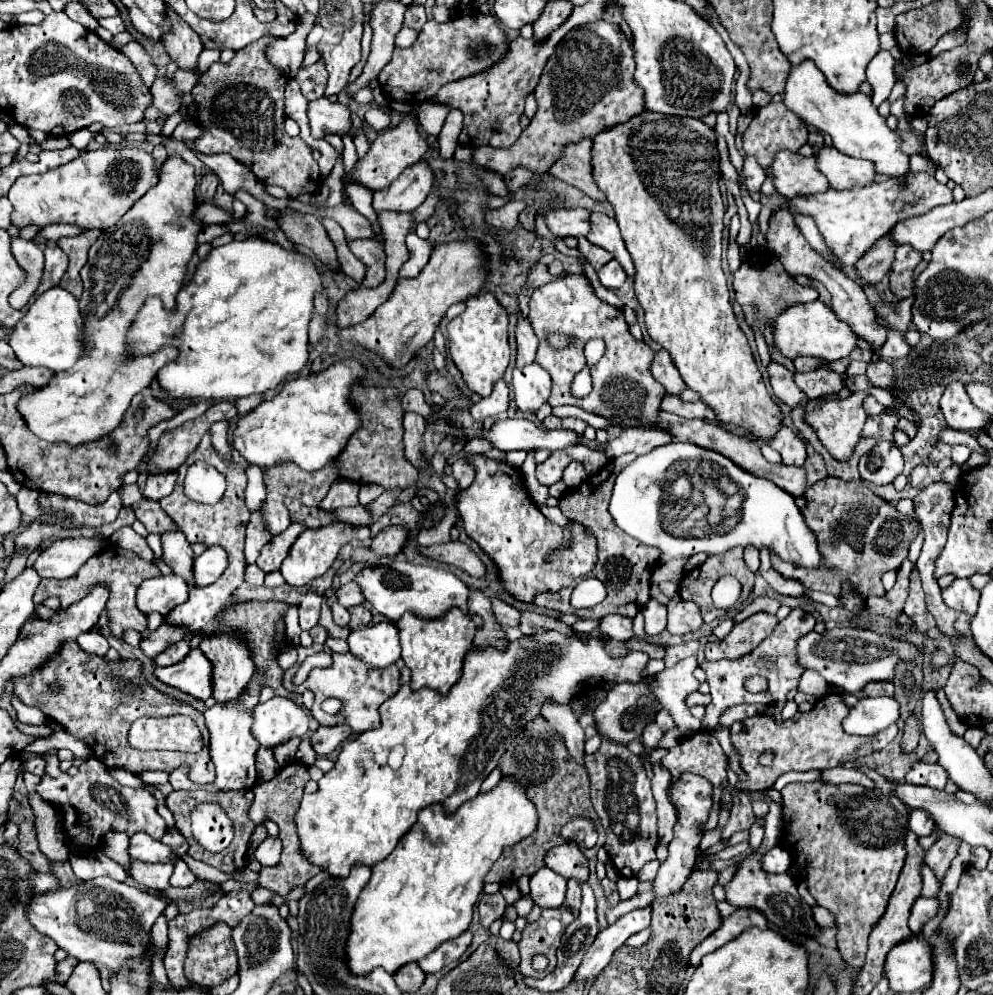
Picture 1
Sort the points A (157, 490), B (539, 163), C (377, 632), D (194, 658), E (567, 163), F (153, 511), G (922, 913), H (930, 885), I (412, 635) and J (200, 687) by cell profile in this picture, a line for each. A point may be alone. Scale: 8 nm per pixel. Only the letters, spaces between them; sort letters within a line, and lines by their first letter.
A
B
C
D J
E
F
G
H
I

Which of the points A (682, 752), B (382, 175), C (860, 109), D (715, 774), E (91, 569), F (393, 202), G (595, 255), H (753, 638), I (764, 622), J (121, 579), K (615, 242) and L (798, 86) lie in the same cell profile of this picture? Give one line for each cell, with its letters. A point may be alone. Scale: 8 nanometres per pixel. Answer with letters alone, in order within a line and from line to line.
A D
B
C L
E J
F
G
H I
K

